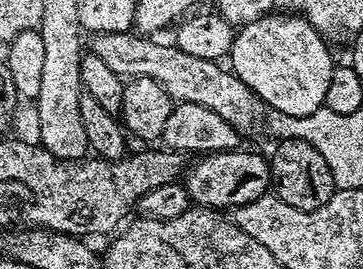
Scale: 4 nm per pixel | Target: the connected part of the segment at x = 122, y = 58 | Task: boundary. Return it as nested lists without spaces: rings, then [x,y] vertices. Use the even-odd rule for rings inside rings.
[[[134,31],[121,34],[94,33],[89,40],[89,51],[97,54],[113,74],[124,78],[144,76],[153,78],[169,93],[172,101],[181,104],[205,106],[205,110],[213,110],[213,114],[221,114],[229,126],[233,126],[240,137],[255,136],[264,131],[265,120],[260,110],[261,101],[241,78],[237,78],[230,67],[217,60],[193,58],[193,54],[185,54],[174,43],[158,44],[154,38],[144,38]]]

